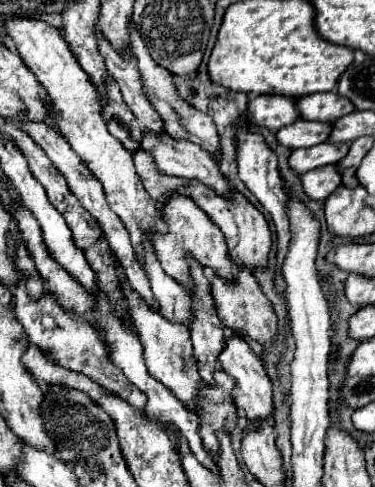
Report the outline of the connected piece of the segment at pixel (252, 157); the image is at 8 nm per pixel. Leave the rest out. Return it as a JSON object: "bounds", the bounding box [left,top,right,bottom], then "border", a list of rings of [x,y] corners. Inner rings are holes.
{"bounds":[237,119,291,301],"border":[[[241,119],[241,131],[237,133],[237,163],[239,163],[239,177],[241,181],[247,185],[247,189],[259,199],[259,203],[265,207],[265,211],[271,215],[271,221],[275,225],[277,231],[277,267],[275,267],[275,291],[281,297],[281,301],[285,301],[285,279],[283,279],[283,259],[285,253],[289,249],[289,241],[291,241],[291,229],[289,229],[289,213],[287,213],[287,193],[283,189],[283,179],[277,171],[277,155],[265,145],[263,137],[257,133],[247,133],[247,123],[245,119]]]}

